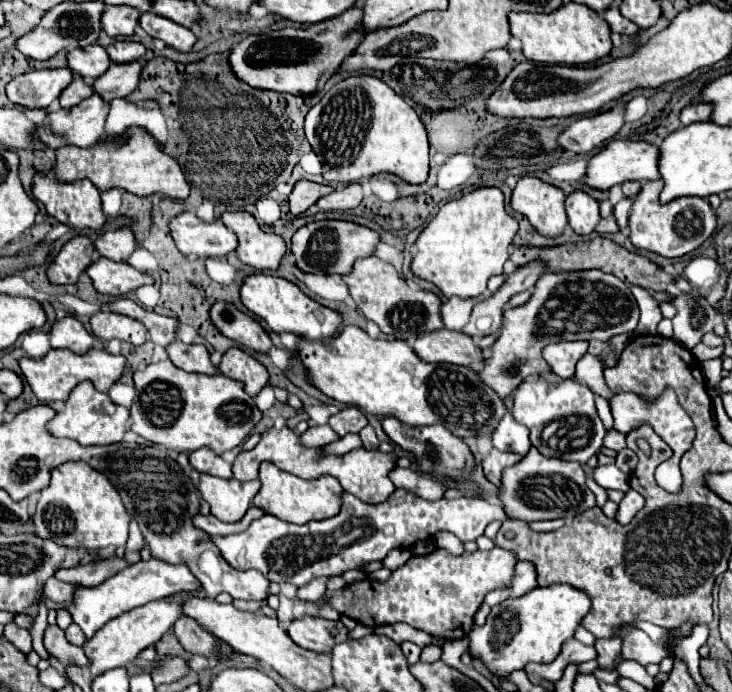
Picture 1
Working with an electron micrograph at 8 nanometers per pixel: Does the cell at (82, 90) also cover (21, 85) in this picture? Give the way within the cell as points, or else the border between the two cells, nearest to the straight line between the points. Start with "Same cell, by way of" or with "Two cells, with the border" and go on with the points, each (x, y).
Two cells, with the border (59, 98), (60, 94), (62, 94), (62, 92), (72, 83), (74, 75)

